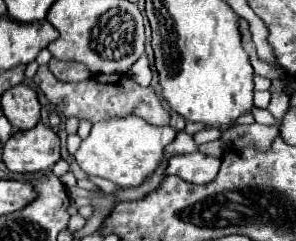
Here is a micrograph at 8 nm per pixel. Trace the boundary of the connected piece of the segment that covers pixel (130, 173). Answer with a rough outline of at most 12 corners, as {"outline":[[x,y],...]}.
{"outline":[[139,117],[99,121],[75,159],[139,187],[177,131]]}

